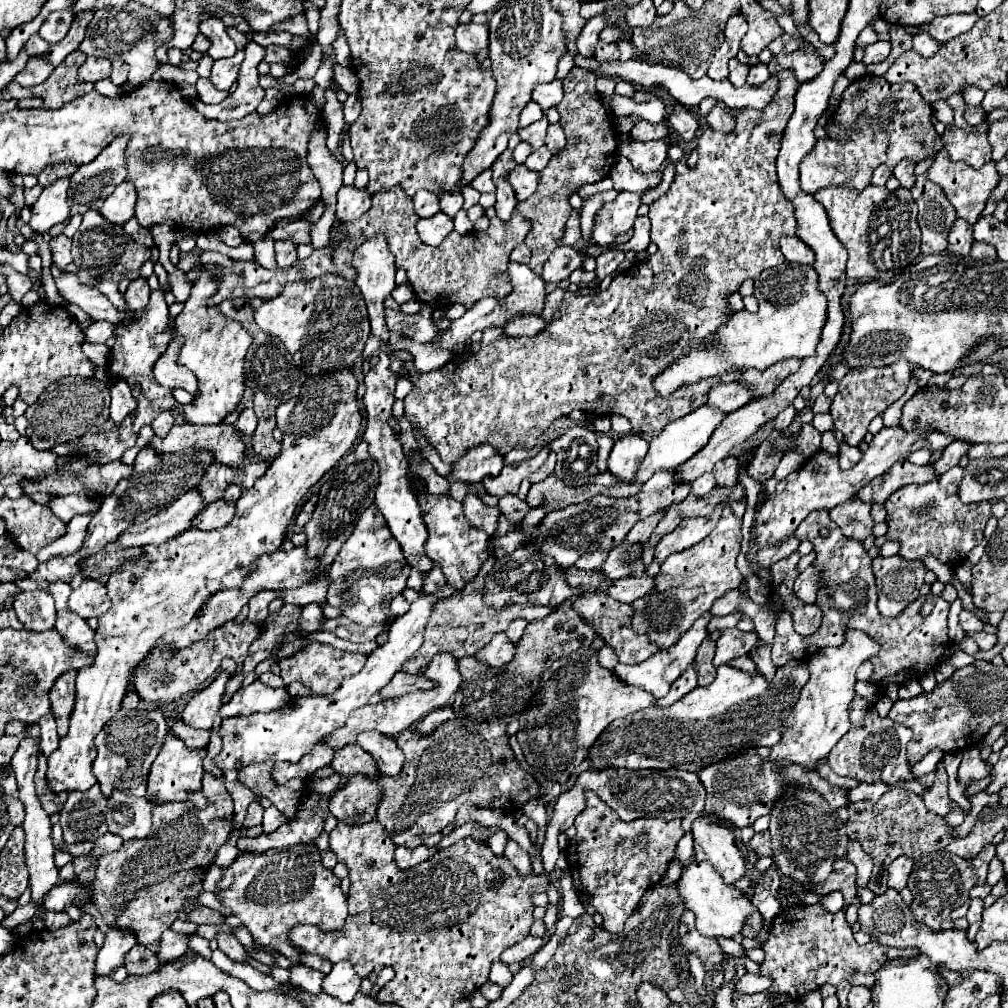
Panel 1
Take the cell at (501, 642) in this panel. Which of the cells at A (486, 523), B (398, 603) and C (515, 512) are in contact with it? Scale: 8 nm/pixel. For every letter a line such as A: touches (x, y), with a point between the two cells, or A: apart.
A: apart
B: apart
C: apart

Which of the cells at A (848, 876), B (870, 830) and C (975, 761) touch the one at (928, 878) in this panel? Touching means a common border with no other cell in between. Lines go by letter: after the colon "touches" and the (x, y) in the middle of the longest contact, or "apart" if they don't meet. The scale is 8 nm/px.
A: apart
B: touches (930, 853)
C: apart

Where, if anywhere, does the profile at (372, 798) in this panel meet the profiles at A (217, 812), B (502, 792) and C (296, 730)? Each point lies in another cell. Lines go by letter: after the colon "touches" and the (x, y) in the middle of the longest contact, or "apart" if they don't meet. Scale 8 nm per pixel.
A: apart
B: touches (379, 800)
C: apart

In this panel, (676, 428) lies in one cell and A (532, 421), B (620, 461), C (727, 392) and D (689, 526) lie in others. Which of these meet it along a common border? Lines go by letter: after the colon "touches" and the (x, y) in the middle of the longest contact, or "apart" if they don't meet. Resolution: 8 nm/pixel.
A: touches (674, 419)
B: touches (642, 460)
C: touches (715, 409)
D: apart

